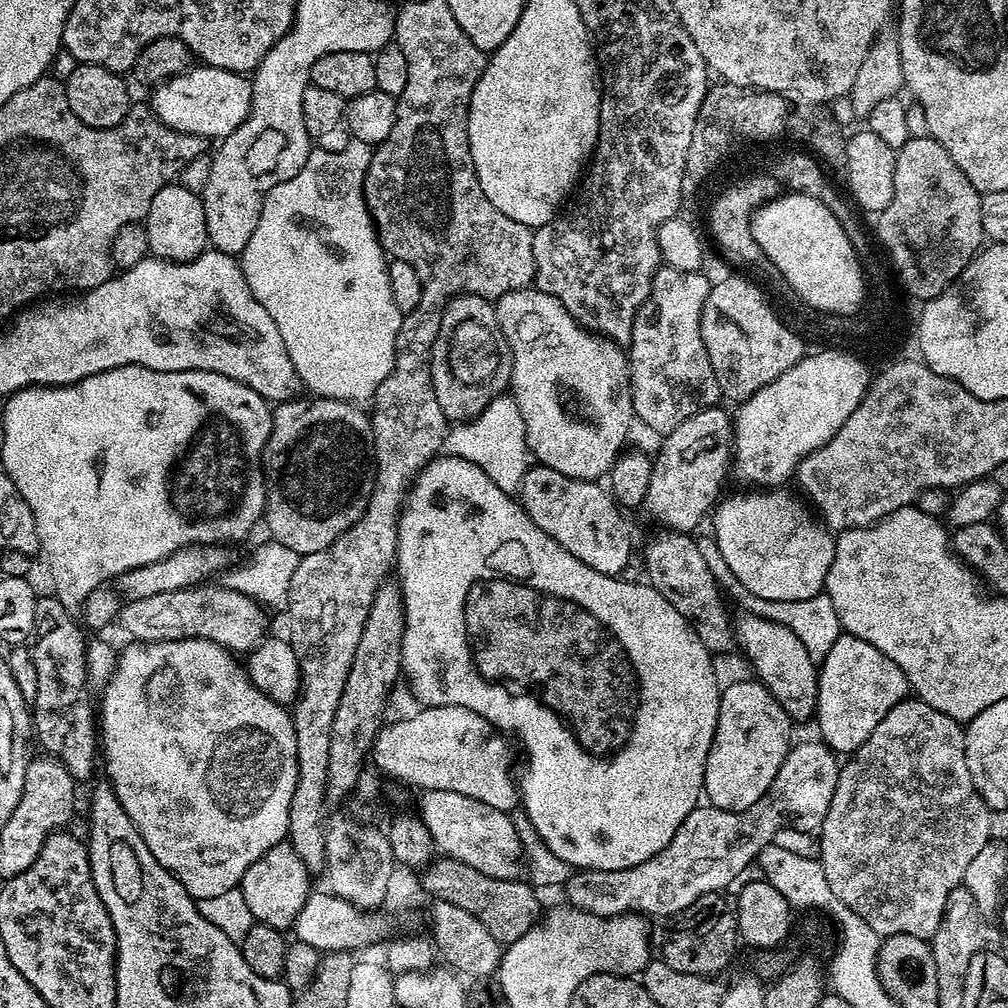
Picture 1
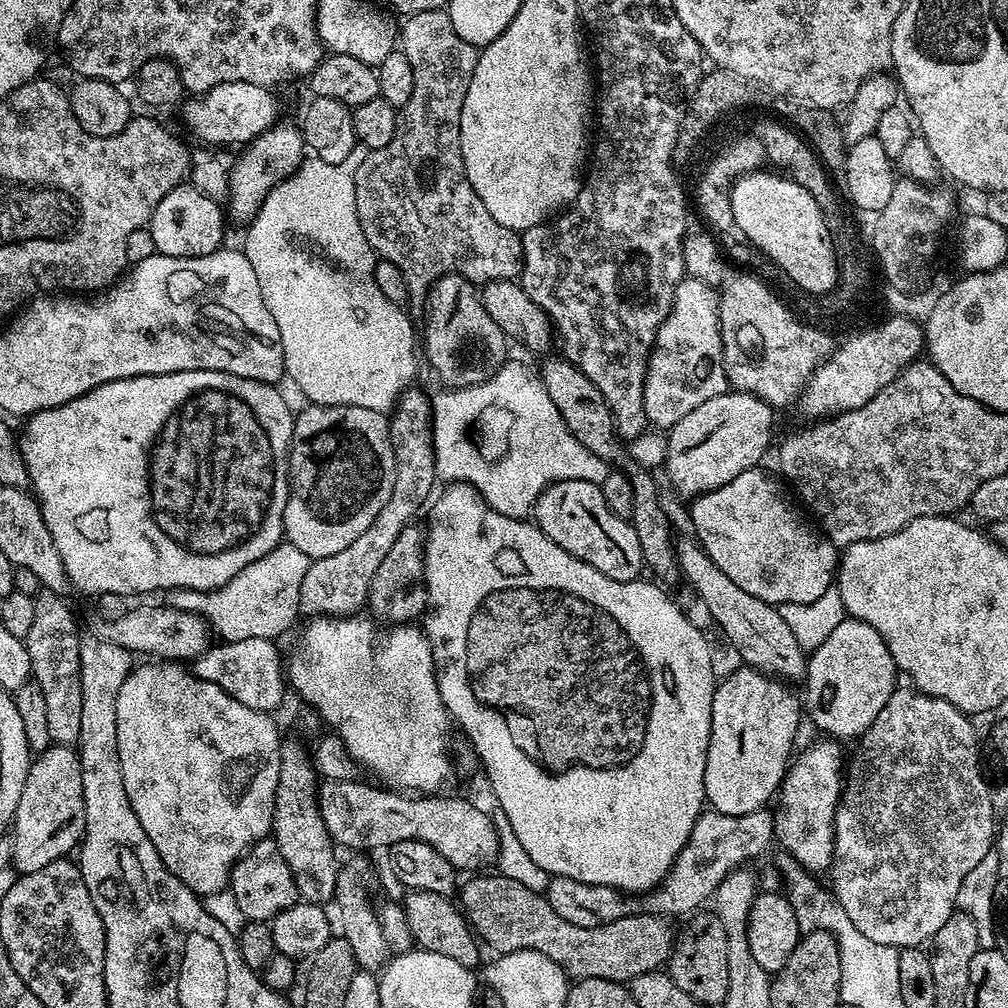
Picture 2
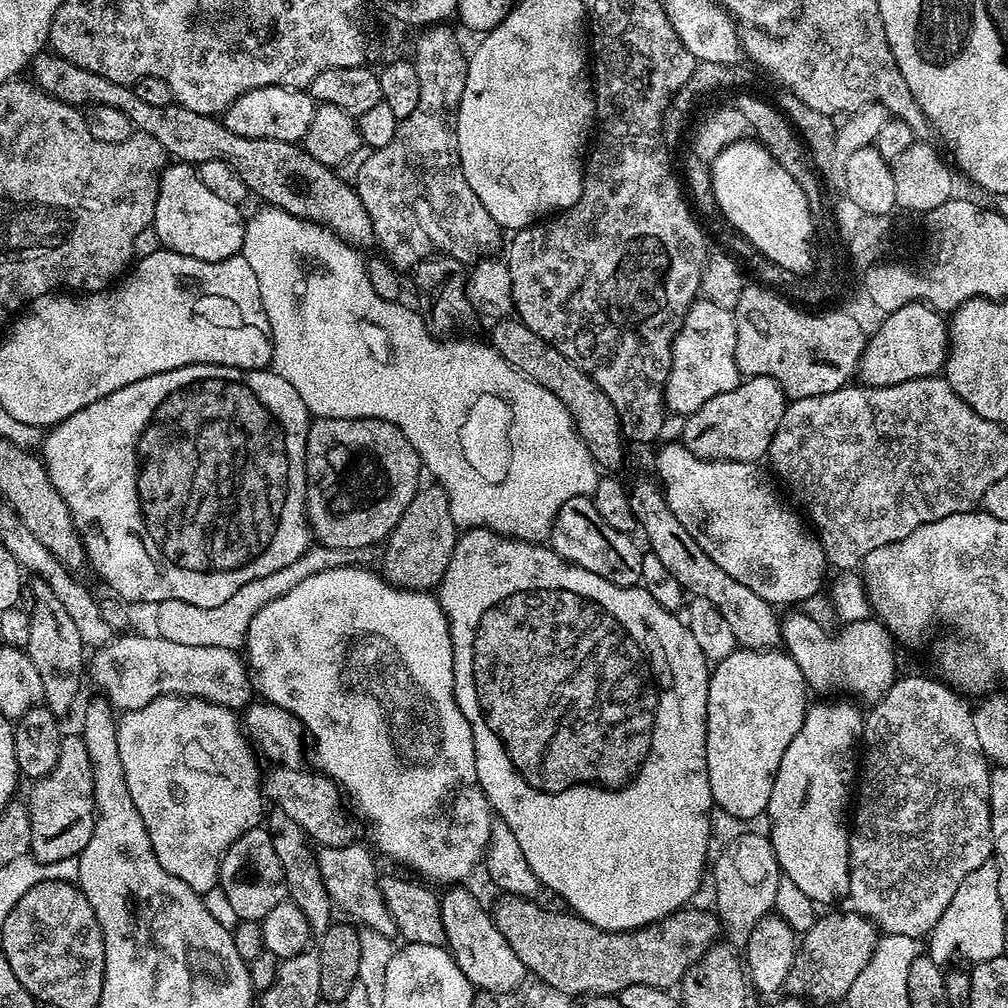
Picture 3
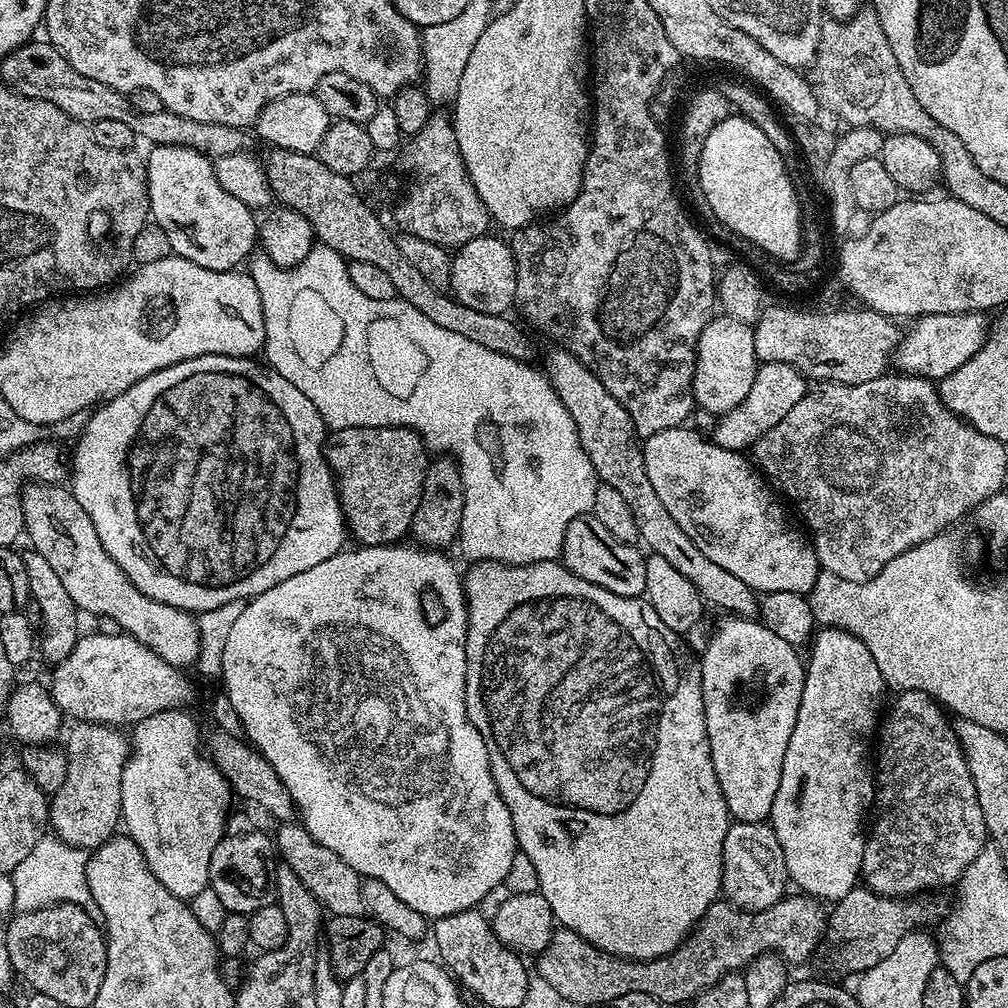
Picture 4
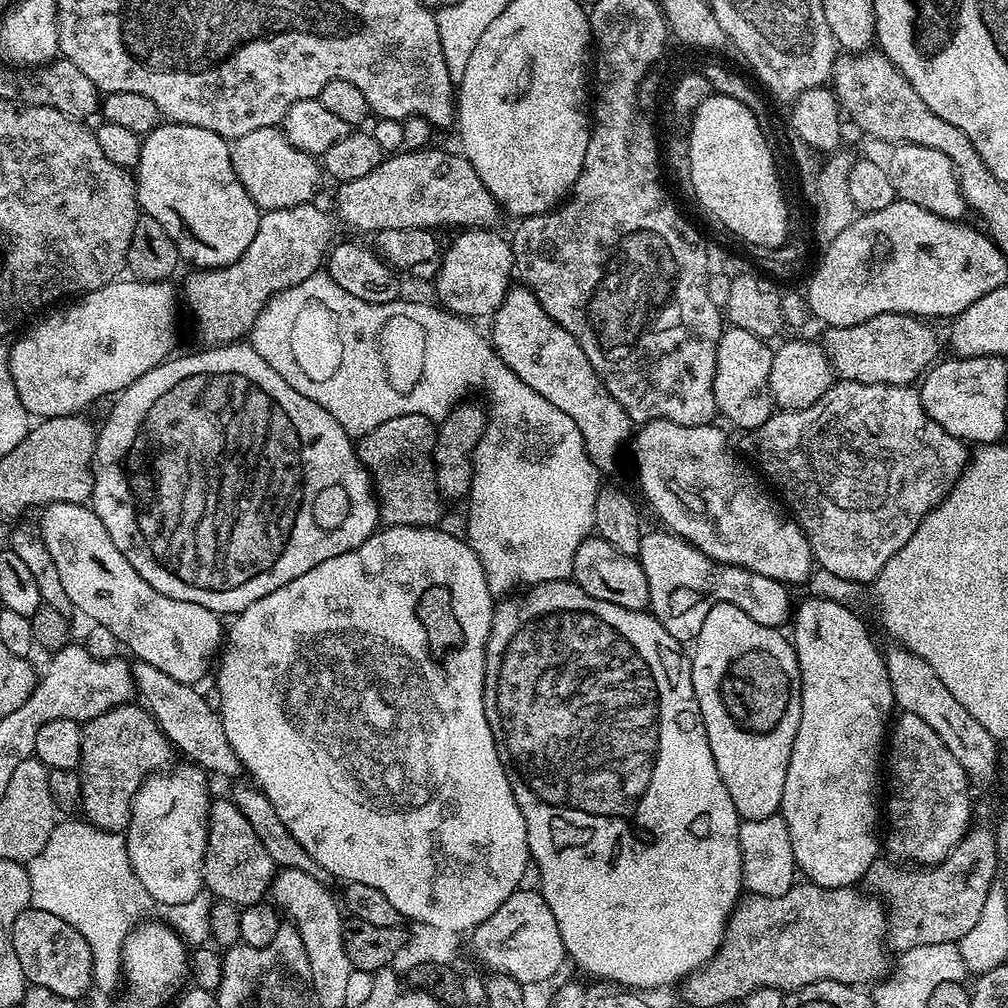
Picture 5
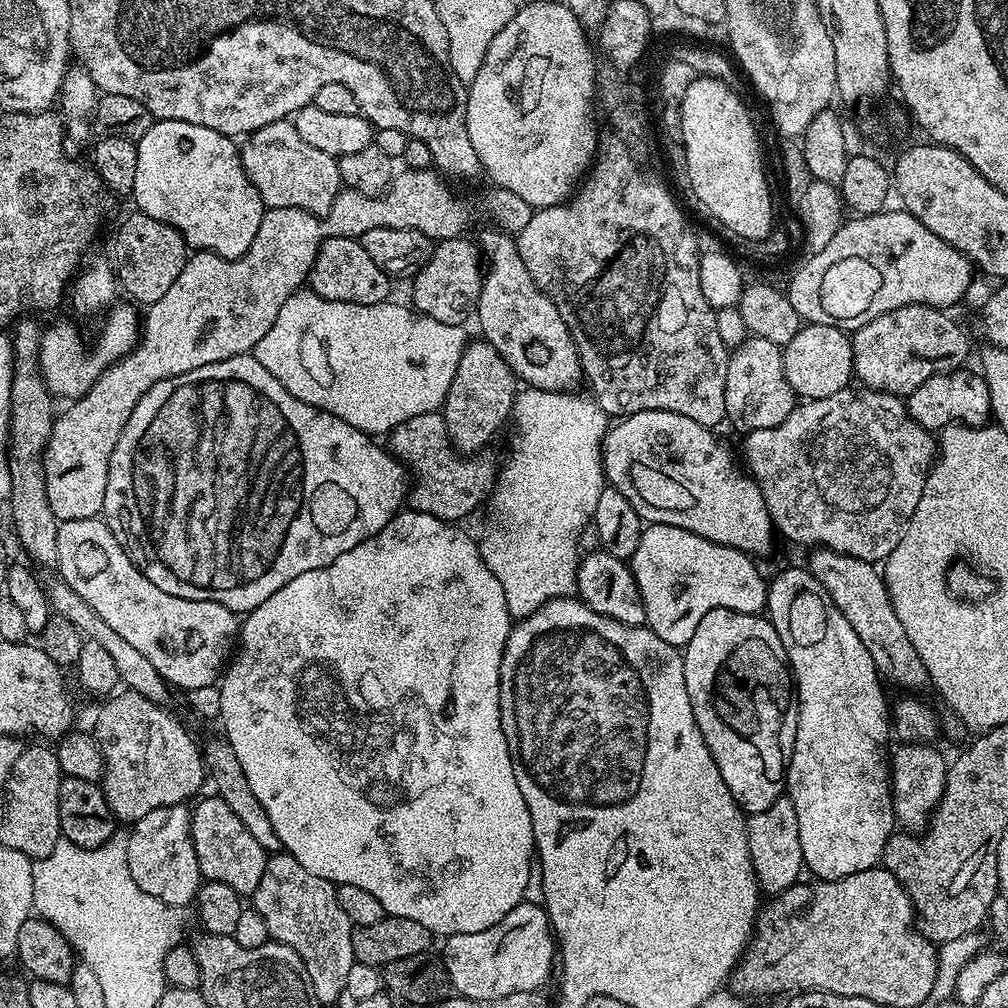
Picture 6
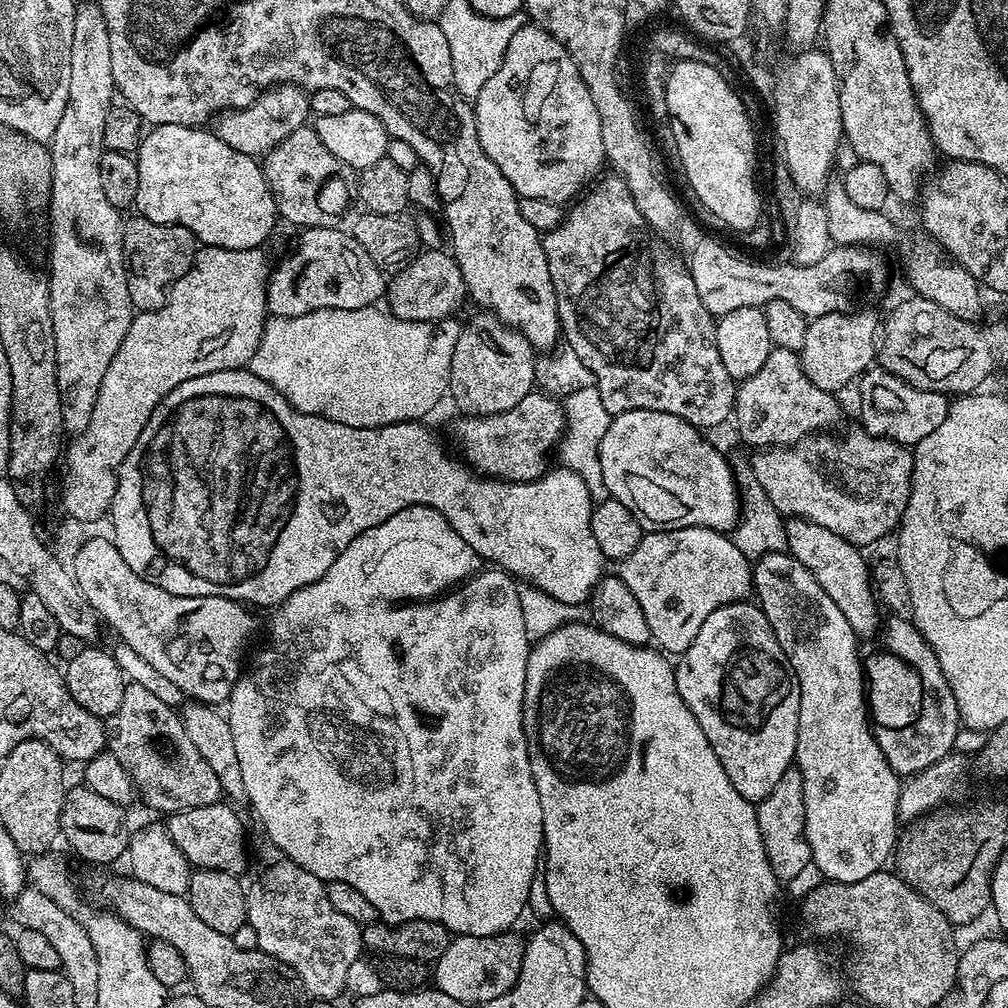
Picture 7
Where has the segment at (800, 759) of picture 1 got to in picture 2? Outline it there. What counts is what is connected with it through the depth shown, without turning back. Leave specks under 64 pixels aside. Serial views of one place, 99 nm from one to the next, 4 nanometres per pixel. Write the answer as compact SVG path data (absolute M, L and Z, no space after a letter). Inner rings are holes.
M766 808L740 816L706 810L695 820L694 830L675 859L674 866L668 871L664 883L645 893L640 899L625 896L616 888L582 883L565 876L551 877L544 895L550 902L551 909L560 918L587 929L617 921L620 917L636 915L640 911L666 918L686 913L689 915L696 910L694 908L715 895L716 888L729 873L750 862L748 860L760 855L770 842L773 843L774 829L775 817Z

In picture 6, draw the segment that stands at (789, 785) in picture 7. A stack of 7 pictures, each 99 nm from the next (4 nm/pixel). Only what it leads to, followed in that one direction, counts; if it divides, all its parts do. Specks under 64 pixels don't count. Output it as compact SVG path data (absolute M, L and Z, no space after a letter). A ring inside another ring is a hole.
M787 795L779 796L774 806L770 806L770 810L751 813L747 817L747 822L750 858L756 880L760 883L761 893L785 892L791 884L801 879L800 872L802 873L804 868L802 842L798 838L798 817L794 815L794 802L790 802Z

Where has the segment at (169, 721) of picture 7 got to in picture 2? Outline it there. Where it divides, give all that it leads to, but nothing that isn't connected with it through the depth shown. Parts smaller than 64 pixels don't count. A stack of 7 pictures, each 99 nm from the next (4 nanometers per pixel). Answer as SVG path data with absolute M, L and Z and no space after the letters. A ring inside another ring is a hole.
M52 744L29 763L26 786L18 798L16 816L10 825L14 854L12 868L21 876L34 874L50 862L63 860L84 839L86 810L82 798L82 766L75 747Z

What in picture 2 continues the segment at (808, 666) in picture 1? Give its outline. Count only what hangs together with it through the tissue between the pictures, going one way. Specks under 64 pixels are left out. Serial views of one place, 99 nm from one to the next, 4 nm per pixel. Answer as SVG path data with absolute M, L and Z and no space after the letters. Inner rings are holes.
M677 539L674 547L681 577L692 583L692 588L700 595L705 610L712 615L713 622L724 631L733 650L744 659L741 661L747 667L765 672L781 682L803 681L807 674L808 656L781 617L777 605L762 602L762 598L754 598L754 594L746 594L742 586L730 582L730 578L726 578L726 574L722 574L722 570L714 566L712 559L704 553L704 549L695 539Z

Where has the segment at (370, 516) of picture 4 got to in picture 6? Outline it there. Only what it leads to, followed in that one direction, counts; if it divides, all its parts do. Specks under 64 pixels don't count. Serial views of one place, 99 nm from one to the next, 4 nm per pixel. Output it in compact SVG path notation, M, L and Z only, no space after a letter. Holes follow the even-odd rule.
M443 411L418 414L392 429L386 440L393 456L410 473L406 504L413 512L430 514L439 520L460 522L492 495L498 475L498 460L489 454L461 455L452 445Z

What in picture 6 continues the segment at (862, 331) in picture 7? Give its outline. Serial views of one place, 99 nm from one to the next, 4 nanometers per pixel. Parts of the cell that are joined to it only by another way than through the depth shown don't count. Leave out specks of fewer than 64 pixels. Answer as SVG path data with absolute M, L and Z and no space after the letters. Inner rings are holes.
M805 323L798 334L783 345L782 351L786 382L790 382L797 397L804 400L830 398L830 394L838 394L853 383L852 341L847 331L834 326Z

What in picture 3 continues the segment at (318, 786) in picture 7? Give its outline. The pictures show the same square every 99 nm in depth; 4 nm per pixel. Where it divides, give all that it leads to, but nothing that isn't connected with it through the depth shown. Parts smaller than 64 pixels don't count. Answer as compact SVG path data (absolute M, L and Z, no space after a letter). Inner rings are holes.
M368 566L328 569L324 573L306 578L288 593L262 606L249 624L242 652L252 677L253 689L258 693L259 699L288 710L301 720L305 733L310 737L311 747L312 744L316 747L315 767L331 780L347 799L349 796L357 814L368 820L369 826L372 827L371 847L377 853L380 851L382 855L421 872L425 881L433 885L440 884L439 886L459 885L467 881L464 879L476 867L481 867L491 842L494 813L478 782L472 727L470 722L466 722L454 698L454 646L450 638L450 626L439 599L431 591L413 592L410 588L397 588L384 579L379 571Z

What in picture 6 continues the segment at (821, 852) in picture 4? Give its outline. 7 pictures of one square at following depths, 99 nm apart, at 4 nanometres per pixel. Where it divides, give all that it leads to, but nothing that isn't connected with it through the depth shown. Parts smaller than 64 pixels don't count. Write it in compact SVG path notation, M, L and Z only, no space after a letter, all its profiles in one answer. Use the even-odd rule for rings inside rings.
M807 567L788 568L785 572L778 573L776 577L771 577L768 585L766 616L772 621L774 630L778 630L778 638L782 638L782 646L788 655L788 664L792 667L796 702L800 706L794 750L788 767L786 795L790 802L794 802L794 815L798 817L798 838L802 842L804 868L807 871L812 871L811 875L817 880L845 880L850 874L870 870L883 861L886 842L897 827L896 813L892 810L890 795L890 747L888 748L890 716L888 720L888 700L884 697L883 688L885 685L882 683L880 673L876 671L874 658L870 658L870 650L866 650L866 646L862 646L862 638L858 638L858 634L854 634L854 626L850 626L850 622L846 622L846 614L842 614L842 610L838 610L838 606L834 606L834 598L830 598L830 594L822 586L822 582L818 582L818 578L814 578Z

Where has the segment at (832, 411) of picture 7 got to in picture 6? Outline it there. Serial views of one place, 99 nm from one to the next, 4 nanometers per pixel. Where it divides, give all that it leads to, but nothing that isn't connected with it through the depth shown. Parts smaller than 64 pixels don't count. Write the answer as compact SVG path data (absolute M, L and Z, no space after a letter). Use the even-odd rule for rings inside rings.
M749 335L731 349L726 370L726 420L729 425L732 423L740 434L766 430L786 422L797 403L796 391L786 382L781 345Z

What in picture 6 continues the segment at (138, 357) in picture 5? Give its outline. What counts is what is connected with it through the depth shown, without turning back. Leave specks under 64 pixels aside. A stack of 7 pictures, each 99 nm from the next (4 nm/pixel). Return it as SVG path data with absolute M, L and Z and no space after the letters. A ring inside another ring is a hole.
M113 303L112 307L107 309L106 315L103 317L104 325L100 328L100 337L97 338L96 345L85 356L84 344L80 341L74 325L56 324L53 328L45 327L43 329L40 337L40 372L53 397L79 398L85 396L94 386L96 379L111 364L123 360L125 354L136 345L137 340L140 339L141 317L138 312L136 316L135 310L137 311L137 309L131 303L120 303Z

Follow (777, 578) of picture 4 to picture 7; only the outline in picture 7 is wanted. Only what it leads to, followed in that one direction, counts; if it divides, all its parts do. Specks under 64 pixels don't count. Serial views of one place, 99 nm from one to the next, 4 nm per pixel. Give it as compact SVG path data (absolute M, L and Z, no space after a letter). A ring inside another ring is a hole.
M630 410L622 415L613 417L610 426L603 435L603 440L599 446L599 462L602 466L603 484L608 490L609 497L626 506L638 518L641 528L648 532L664 532L678 530L682 527L709 527L710 530L731 533L741 519L740 489L736 484L734 468L728 465L728 460L711 444L708 440L703 440L701 433L693 424L688 424L682 418L674 414L662 414L661 412L651 412L650 410Z

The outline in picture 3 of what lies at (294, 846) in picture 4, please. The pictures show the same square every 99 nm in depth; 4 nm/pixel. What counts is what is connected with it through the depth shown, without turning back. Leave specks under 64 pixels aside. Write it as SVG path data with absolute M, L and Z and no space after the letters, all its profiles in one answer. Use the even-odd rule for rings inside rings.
M355 842L333 848L321 847L315 853L318 874L322 876L322 886L326 886L326 894L330 894L333 905L339 911L341 908L346 915L353 916L348 918L357 925L392 938L397 935L396 923L394 918L390 918L390 910L386 910L386 902L382 898L378 871L376 872L376 864L372 861L373 853L365 848Z

